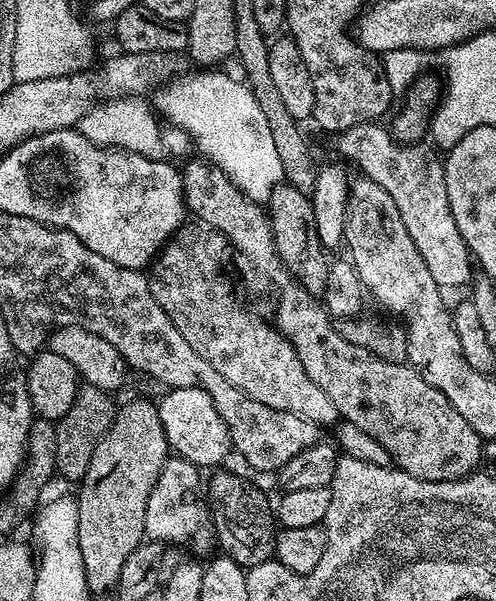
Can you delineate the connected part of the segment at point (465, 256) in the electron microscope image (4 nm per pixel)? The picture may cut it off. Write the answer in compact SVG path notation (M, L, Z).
M367 122L338 134L338 151L357 163L362 176L373 180L389 193L405 229L438 285L448 289L465 284L473 263L468 242L462 237L449 207L443 161L428 144L400 144L386 126L381 126L376 122Z

